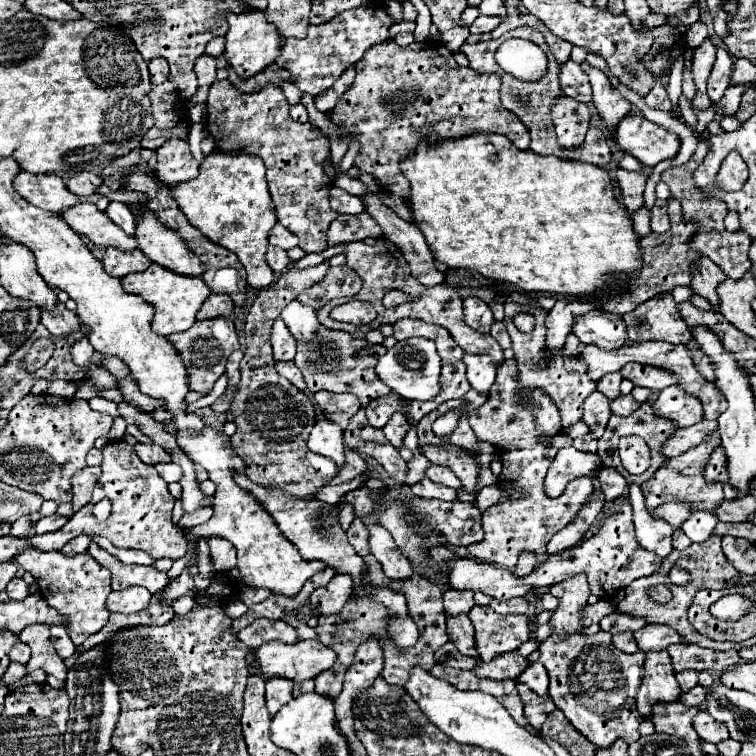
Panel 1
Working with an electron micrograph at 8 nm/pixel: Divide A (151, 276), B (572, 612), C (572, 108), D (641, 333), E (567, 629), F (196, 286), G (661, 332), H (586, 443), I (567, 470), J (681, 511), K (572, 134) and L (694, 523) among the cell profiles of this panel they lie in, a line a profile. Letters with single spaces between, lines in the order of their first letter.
A F
B E
C K
D G
H
I
J
L

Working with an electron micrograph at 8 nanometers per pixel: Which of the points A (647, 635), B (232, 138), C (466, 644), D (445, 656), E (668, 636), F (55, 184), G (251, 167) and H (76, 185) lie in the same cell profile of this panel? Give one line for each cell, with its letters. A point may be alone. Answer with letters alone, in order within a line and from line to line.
A E
B
C
D
F
G
H

